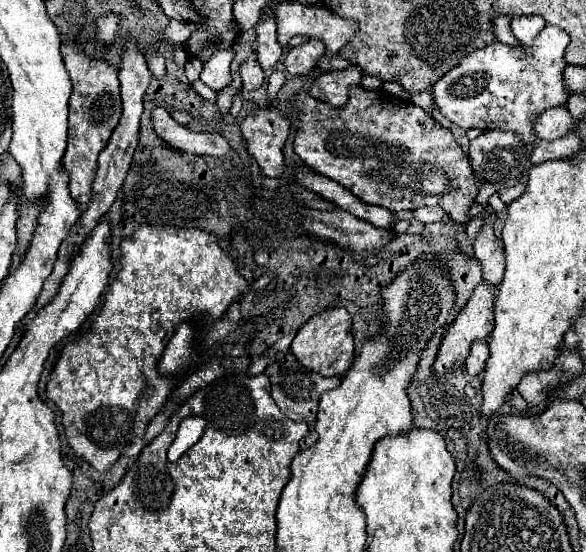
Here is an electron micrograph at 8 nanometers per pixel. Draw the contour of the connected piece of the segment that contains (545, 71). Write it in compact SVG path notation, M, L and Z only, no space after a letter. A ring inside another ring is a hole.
M545 27L530 47L532 55L523 47L509 47L503 43L491 43L471 55L467 55L457 67L445 73L433 87L433 99L439 111L463 129L513 129L523 143L535 139L531 131L529 117L563 105L567 101L567 91L563 87L563 53L569 43L565 31L557 27Z

